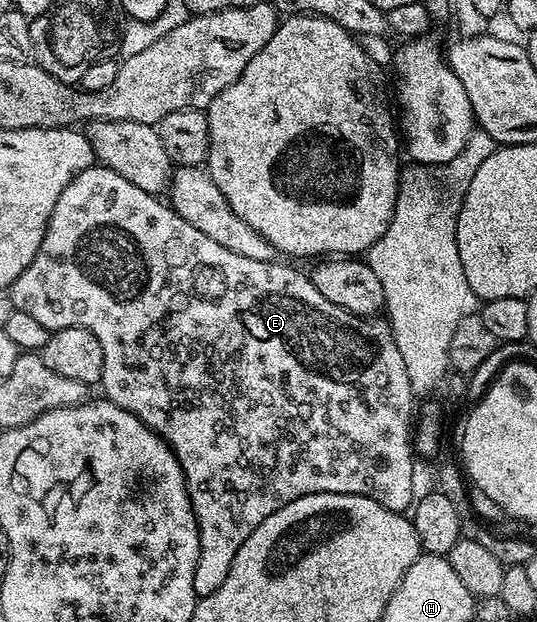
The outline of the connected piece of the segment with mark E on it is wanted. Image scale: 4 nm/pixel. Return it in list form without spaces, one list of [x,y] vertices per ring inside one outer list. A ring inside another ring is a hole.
[[[95,164],[81,170],[60,196],[41,250],[16,283],[17,289],[22,289],[21,305],[50,331],[64,328],[88,328],[92,331],[104,348],[104,372],[100,386],[106,389],[105,397],[137,414],[145,426],[152,427],[173,448],[186,474],[190,503],[198,518],[200,556],[194,587],[199,598],[212,596],[212,592],[224,584],[224,576],[228,576],[228,568],[232,568],[232,560],[240,544],[244,544],[244,540],[248,540],[248,536],[252,536],[252,532],[256,532],[256,528],[272,516],[272,512],[292,504],[292,500],[300,500],[300,496],[368,496],[384,504],[384,508],[399,512],[409,511],[415,503],[412,498],[412,470],[416,450],[412,445],[410,417],[414,414],[416,395],[408,380],[408,368],[404,368],[404,359],[400,357],[402,350],[396,348],[395,331],[390,331],[386,322],[367,320],[340,308],[340,304],[332,304],[332,300],[316,292],[305,273],[301,274],[281,261],[250,260],[248,256],[228,252],[228,248],[204,236],[200,228],[192,228],[192,224],[188,224],[188,220],[178,215],[161,197],[144,192],[144,188],[136,188],[136,184],[132,184],[132,180],[124,180],[120,172]]]

